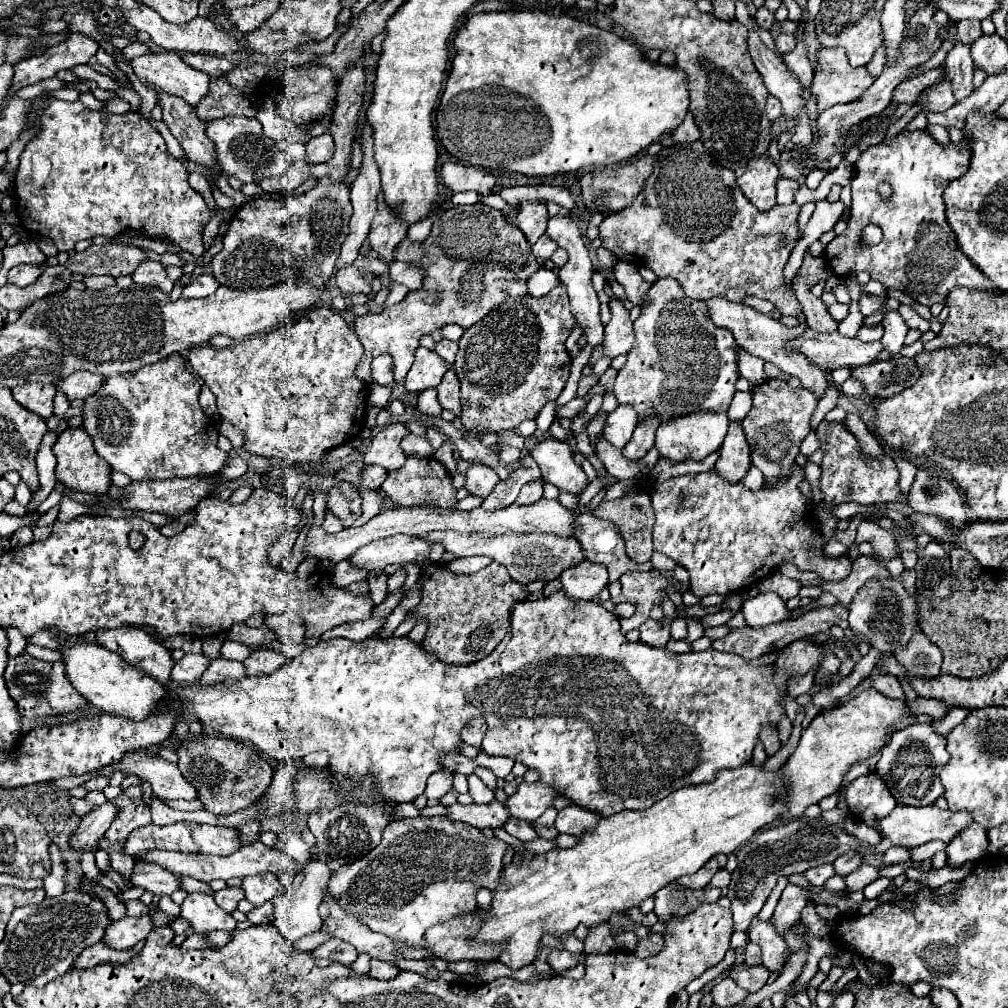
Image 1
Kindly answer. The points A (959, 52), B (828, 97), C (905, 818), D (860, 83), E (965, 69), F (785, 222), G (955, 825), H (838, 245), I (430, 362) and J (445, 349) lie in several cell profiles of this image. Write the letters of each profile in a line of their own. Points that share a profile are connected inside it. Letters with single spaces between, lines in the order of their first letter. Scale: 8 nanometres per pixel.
A E
B D
C G
F
H
I
J

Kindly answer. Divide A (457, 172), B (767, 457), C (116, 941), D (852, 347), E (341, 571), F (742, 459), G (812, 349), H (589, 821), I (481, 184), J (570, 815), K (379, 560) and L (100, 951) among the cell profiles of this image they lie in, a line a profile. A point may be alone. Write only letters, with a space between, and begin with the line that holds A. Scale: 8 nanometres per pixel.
A I
B
C
D G
E
F
H J
K
L

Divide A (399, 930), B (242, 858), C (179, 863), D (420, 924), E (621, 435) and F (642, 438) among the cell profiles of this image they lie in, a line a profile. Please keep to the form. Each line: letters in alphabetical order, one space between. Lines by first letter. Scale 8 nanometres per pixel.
A D
B C
E
F

